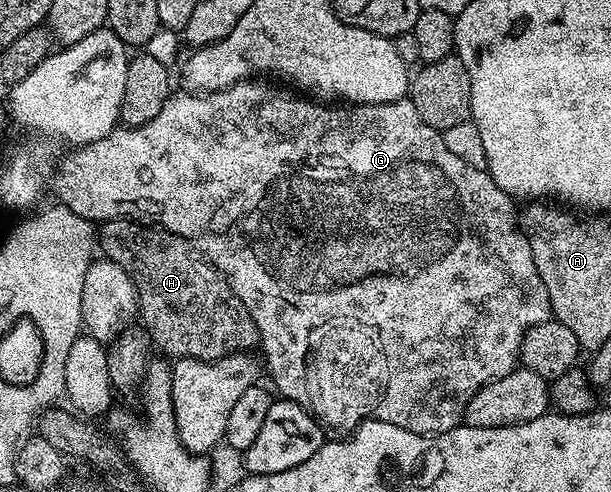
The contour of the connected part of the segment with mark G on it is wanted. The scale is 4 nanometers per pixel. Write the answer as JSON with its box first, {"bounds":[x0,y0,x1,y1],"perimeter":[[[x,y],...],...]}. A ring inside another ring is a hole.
{"bounds":[52,80,552,435],"perimeter":[[[265,80],[238,81],[215,93],[175,92],[164,107],[160,107],[156,119],[148,119],[143,125],[116,127],[104,139],[67,152],[70,154],[63,159],[58,174],[52,177],[52,189],[54,185],[54,193],[58,196],[55,198],[91,223],[141,219],[192,242],[225,277],[240,303],[248,307],[248,315],[252,315],[258,328],[260,350],[266,356],[266,365],[274,380],[273,388],[278,388],[285,400],[301,405],[327,430],[335,429],[338,432],[335,434],[350,435],[364,421],[390,419],[390,423],[404,427],[404,431],[423,435],[452,431],[463,424],[468,403],[480,387],[519,368],[526,332],[552,317],[548,287],[544,287],[544,279],[540,279],[540,271],[536,271],[536,259],[532,259],[532,247],[522,232],[516,209],[514,213],[515,198],[509,197],[486,169],[468,167],[468,163],[448,151],[441,132],[424,123],[420,111],[416,111],[408,99],[375,105],[350,103],[345,107],[327,107],[289,88],[277,89],[262,81]],[[402,329],[406,331],[404,345],[390,351],[386,343],[394,341],[386,339],[402,337]]]}

